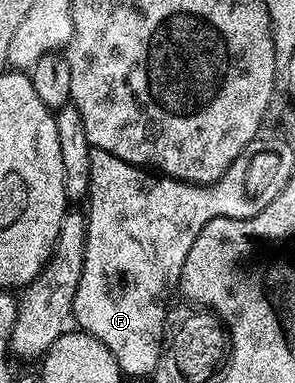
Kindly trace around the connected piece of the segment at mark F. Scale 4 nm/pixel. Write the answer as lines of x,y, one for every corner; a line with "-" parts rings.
252,140
250,144
246,146
243,150
243,154
239,154
239,158
235,158
235,162
231,162
230,168
222,174
220,179
216,181
216,183
210,186
196,186
196,185
187,185
182,180
172,180
169,176
163,176
160,174
154,174
152,171
138,168
136,164
128,164
127,162
123,162
119,158
115,158
115,154
107,154
107,150
99,150
98,148
91,148
91,182
89,183
89,194
87,197
87,205
89,204
89,208
87,207
87,242
85,243
85,257
83,258
83,274
79,278
79,290
75,290
75,302
73,303
73,315
72,319
75,321
77,320
76,327
80,329
80,331
86,332
87,334
91,334
95,338
99,338
99,342
103,342
103,346
107,346
107,350
111,350
111,354
115,354
115,358
118,362
126,362
125,360
129,360
133,356
133,352
157,352
160,353
162,351
161,348
161,339
165,336
165,299
169,296
169,291
176,289
178,287
179,281
181,279
181,271
183,270
183,262
187,262
187,253
191,250
191,246
195,243
195,238
199,238
199,230
203,230
203,226
207,226
207,222
211,222
216,218
216,216
224,216
226,215
227,208
225,205
228,204
231,194
233,192
236,193
237,184
236,181
234,182
230,179
234,176
234,174
245,164
250,164
254,159
259,155
263,154
266,150
263,141
259,140

